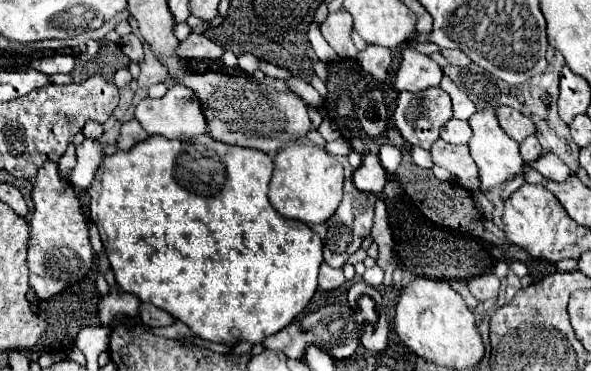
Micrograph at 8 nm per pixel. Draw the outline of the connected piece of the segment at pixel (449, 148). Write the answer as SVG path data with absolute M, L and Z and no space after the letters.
M437 139L431 147L431 155L433 163L451 171L461 187L479 191L479 169L471 159L467 145L447 145L443 139Z

